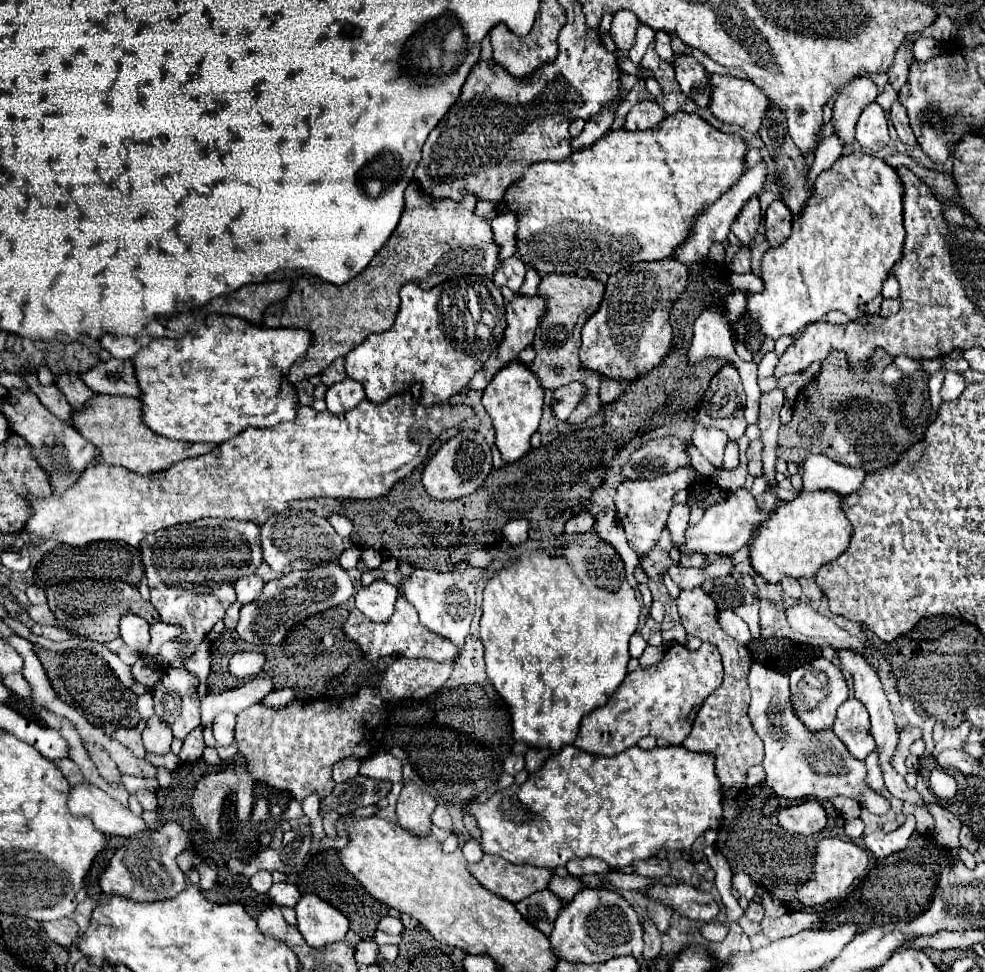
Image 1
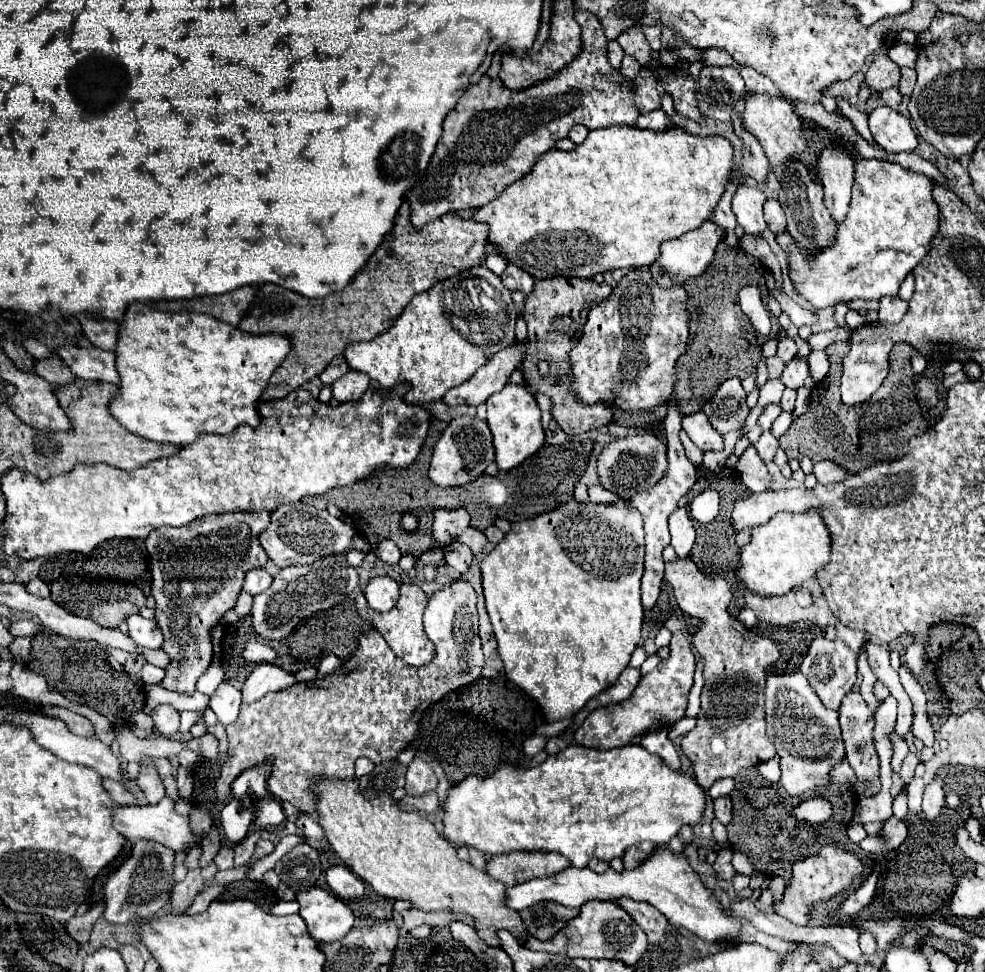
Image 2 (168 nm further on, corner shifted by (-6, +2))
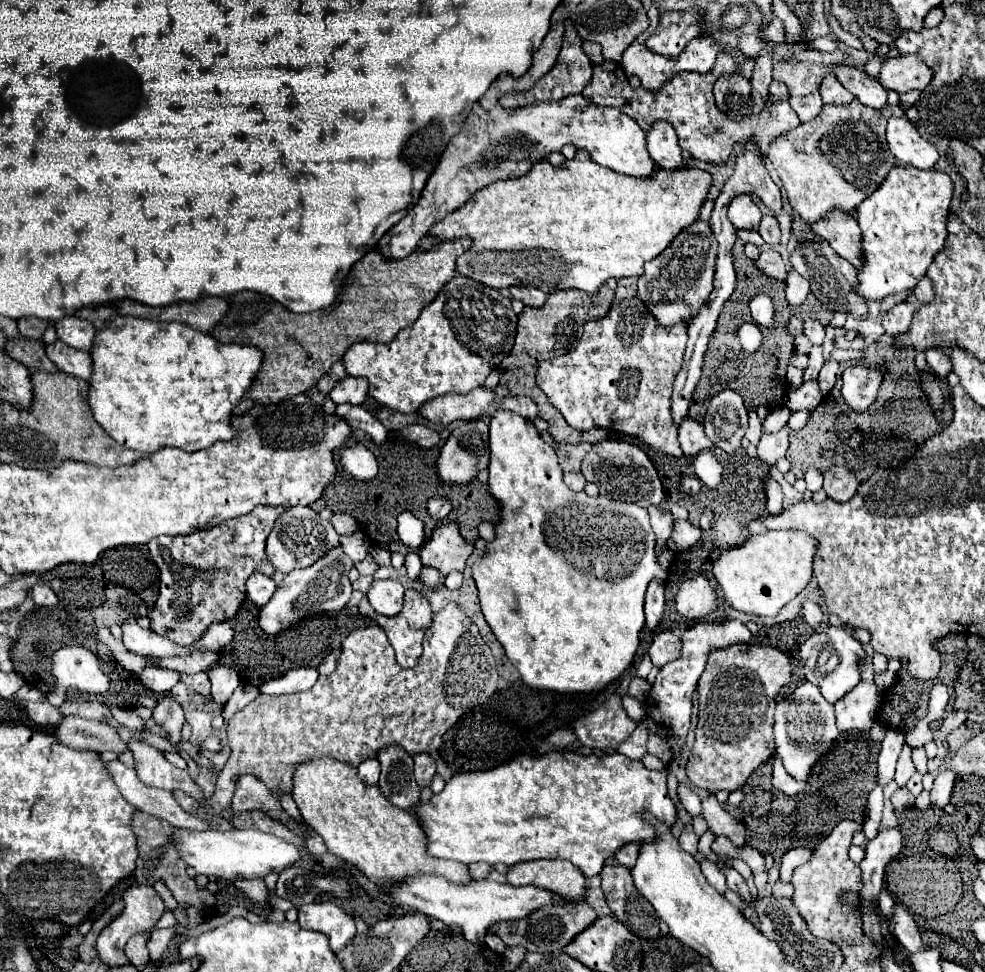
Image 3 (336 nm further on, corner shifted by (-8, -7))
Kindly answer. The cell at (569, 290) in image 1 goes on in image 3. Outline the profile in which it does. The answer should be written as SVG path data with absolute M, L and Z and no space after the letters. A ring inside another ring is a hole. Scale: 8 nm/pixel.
M602 286L594 296L592 294L584 294L580 290L556 290L556 292L552 292L546 298L544 306L540 306L540 308L526 306L524 312L518 316L516 344L514 344L512 352L502 360L504 374L500 378L500 384L508 386L510 394L524 394L524 396L530 396L532 400L536 400L536 404L540 408L540 416L544 420L548 420L548 424L550 424L548 432L554 436L556 442L566 442L566 444L590 442L590 444L596 444L600 440L606 440L608 434L610 434L606 428L592 428L588 432L578 432L572 426L568 426L564 416L548 402L546 394L536 386L534 374L536 374L536 364L540 360L550 358L554 354L562 354L562 352L568 350L568 346L578 342L584 324L588 320L602 318L610 310L612 298L614 298L614 290L610 290L608 286Z

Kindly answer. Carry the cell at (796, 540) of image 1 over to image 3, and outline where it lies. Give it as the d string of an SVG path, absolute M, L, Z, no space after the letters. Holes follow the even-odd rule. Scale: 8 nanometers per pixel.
M770 530L760 536L750 536L742 546L724 552L714 562L712 574L732 608L756 616L774 616L812 580L816 550L816 538L810 534L798 530Z

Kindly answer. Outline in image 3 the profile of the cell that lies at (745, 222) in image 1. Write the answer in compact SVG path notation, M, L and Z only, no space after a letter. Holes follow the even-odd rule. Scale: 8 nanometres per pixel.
M744 194L744 196L736 196L732 202L730 202L730 208L728 208L728 220L734 224L734 228L738 230L758 230L758 224L760 224L760 208L758 204L754 202L752 196Z

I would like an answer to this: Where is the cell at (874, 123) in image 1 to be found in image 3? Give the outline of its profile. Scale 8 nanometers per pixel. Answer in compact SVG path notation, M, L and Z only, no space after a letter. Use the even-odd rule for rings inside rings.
M908 118L888 120L886 142L902 166L930 170L938 160L936 148L918 134L918 130L912 126Z

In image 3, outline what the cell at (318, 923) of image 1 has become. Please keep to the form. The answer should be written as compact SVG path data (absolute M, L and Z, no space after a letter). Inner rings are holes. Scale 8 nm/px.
M320 902L320 904L308 904L300 906L298 924L304 930L314 930L324 934L330 940L330 948L334 952L340 952L356 934L354 918L346 914L342 908L338 908L334 902Z

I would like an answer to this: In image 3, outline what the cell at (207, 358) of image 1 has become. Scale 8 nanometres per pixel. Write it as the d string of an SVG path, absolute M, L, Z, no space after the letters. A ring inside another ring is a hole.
M114 316L110 326L98 332L90 354L94 358L94 374L90 378L88 404L96 422L124 448L146 454L166 446L196 452L236 438L238 428L232 426L232 410L250 390L264 360L264 354L256 346L222 344L182 322L162 324L134 316Z

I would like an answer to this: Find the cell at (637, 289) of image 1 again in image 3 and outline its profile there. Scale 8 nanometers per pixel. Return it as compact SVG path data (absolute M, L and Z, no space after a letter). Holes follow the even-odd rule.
M638 296L616 302L604 318L584 324L584 336L574 350L566 356L544 360L538 366L536 384L548 396L548 400L562 412L566 422L576 430L590 430L594 426L624 432L650 444L654 450L682 456L678 442L678 430L670 416L672 384L682 368L682 358L688 342L688 322L676 322L674 326L660 326L658 320L646 310Z

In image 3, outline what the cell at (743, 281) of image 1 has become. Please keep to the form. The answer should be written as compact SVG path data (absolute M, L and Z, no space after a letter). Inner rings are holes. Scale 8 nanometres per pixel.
M808 318L808 320L804 320L804 336L806 336L814 346L820 346L822 340L824 340L824 336L826 336L826 330L824 330L824 326L822 326L818 320Z

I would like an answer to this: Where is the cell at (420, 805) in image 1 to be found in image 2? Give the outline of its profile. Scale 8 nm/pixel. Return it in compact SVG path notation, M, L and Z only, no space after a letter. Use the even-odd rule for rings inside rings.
M414 757L414 761L408 765L406 773L406 793L410 795L424 795L428 791L434 791L438 785L438 779L432 771L432 767L422 761L420 757Z

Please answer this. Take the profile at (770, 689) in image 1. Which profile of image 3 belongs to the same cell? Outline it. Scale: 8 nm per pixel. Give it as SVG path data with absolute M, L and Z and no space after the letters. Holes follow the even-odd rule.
M806 682L798 686L788 698L776 702L776 714L774 714L776 752L782 758L786 772L794 780L806 782L812 776L812 768L816 766L816 762L826 754L826 748L832 748L836 744L838 736L840 732L836 730L834 706L826 702L818 686Z

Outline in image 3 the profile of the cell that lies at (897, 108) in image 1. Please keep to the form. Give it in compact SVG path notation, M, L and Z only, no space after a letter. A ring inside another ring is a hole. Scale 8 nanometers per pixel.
M838 66L836 68L836 78L862 104L878 108L878 110L888 106L888 92L880 86L880 82L876 78L866 76L866 72L862 72L858 68L852 68L852 66Z

